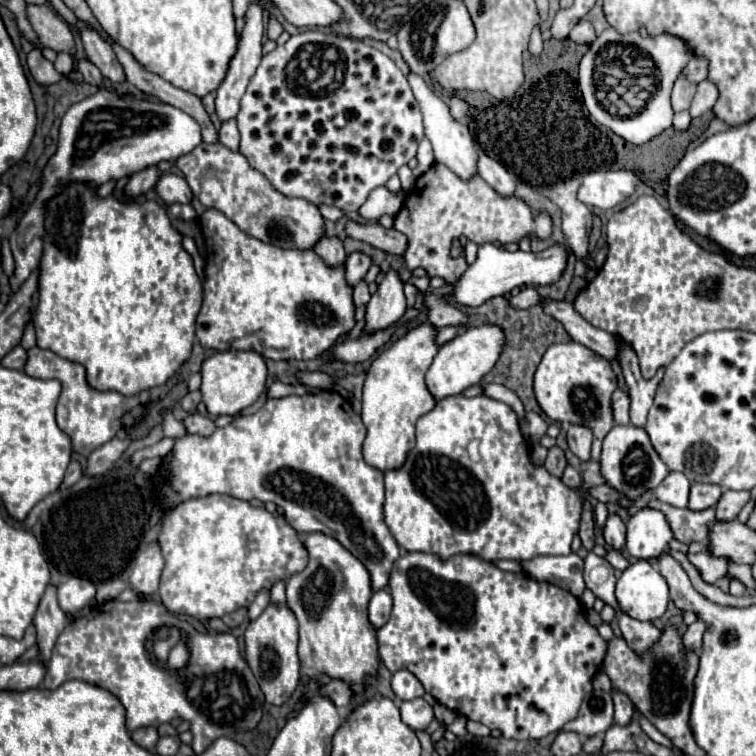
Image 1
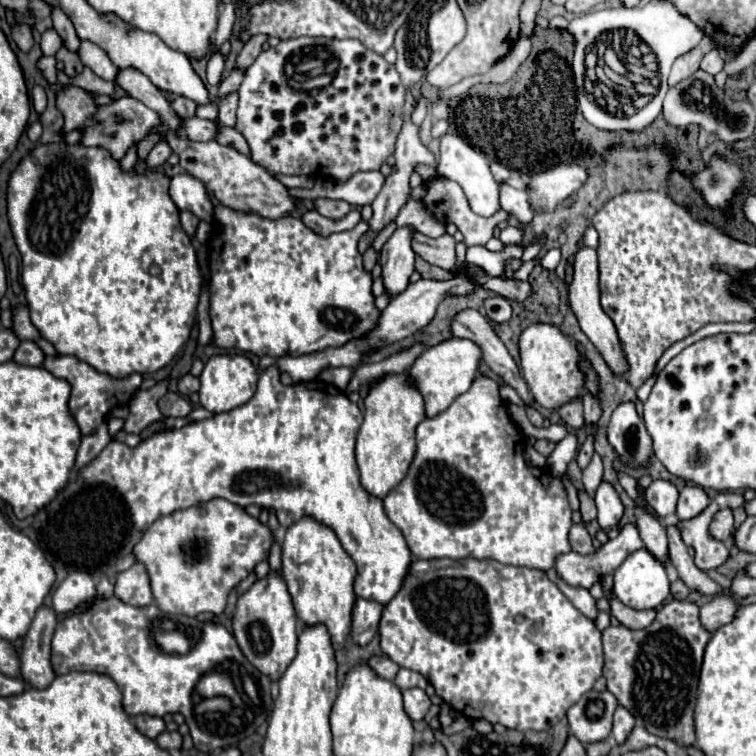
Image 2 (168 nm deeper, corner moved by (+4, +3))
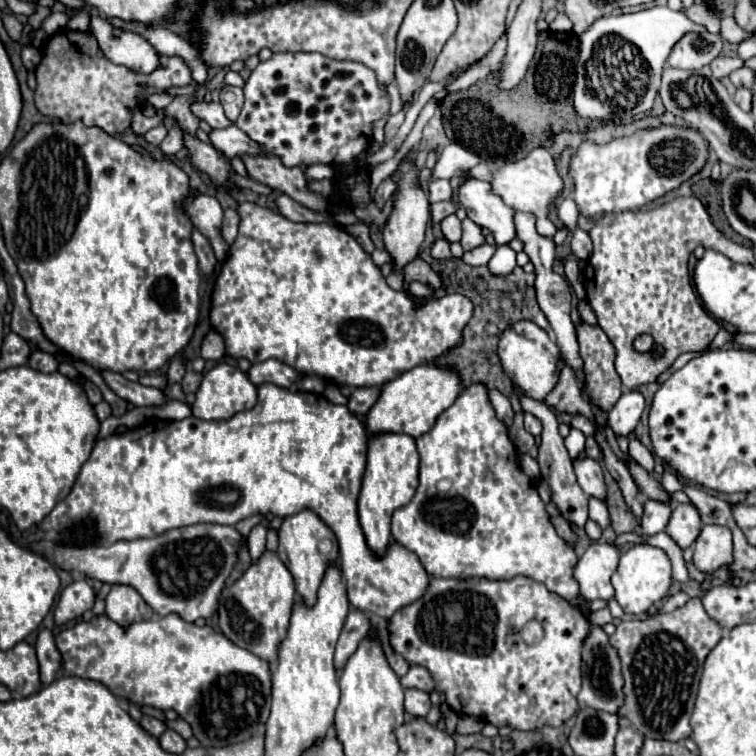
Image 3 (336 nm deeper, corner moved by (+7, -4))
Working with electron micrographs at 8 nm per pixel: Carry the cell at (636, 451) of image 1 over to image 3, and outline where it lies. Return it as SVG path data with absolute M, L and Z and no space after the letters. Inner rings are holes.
M624 391L614 409L608 413L608 423L616 435L628 435L636 429L644 411L644 397L640 391Z

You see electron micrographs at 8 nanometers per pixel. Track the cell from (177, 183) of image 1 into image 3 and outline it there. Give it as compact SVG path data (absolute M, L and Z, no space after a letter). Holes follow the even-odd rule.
M188 195L188 199L184 201L182 207L190 215L194 227L198 227L202 231L202 235L206 235L206 239L210 241L216 257L222 261L230 247L220 233L224 211L222 211L218 199L210 197L210 195L198 195L198 197Z

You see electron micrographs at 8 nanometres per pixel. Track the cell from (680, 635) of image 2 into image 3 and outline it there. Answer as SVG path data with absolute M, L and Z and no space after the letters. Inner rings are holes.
M700 597L670 611L656 613L648 619L628 619L616 625L610 643L618 649L624 673L626 707L622 715L634 729L650 739L680 741L692 735L690 715L694 709L698 681L706 655L722 639L722 625L718 625L706 611Z

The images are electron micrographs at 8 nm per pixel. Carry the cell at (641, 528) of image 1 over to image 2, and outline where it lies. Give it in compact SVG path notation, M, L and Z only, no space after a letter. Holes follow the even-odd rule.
M629 522L625 526L621 526L617 538L613 540L607 540L601 550L597 550L595 554L589 554L589 556L583 556L583 554L577 554L577 552L567 552L567 554L561 554L555 558L555 572L559 574L559 578L563 578L569 586L575 586L575 588L591 588L601 576L609 574L609 572L615 572L621 562L635 550L641 550L645 544L641 540L641 534L639 534L639 528L635 522Z

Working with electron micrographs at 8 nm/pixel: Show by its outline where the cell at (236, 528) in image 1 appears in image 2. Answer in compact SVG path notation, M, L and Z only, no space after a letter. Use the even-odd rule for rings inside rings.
M213 498L155 520L135 544L133 552L147 566L157 606L167 614L197 616L203 612L221 614L227 606L229 592L259 562L269 558L273 542L275 538L267 524L261 524L245 508L229 500Z

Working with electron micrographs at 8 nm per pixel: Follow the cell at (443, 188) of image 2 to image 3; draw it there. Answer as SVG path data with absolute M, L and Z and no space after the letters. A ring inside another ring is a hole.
M464 219L462 227L464 227L464 235L462 235L464 251L470 251L470 249L484 243L484 235L482 235L482 231L480 231L480 227L476 223L472 223L470 219Z

